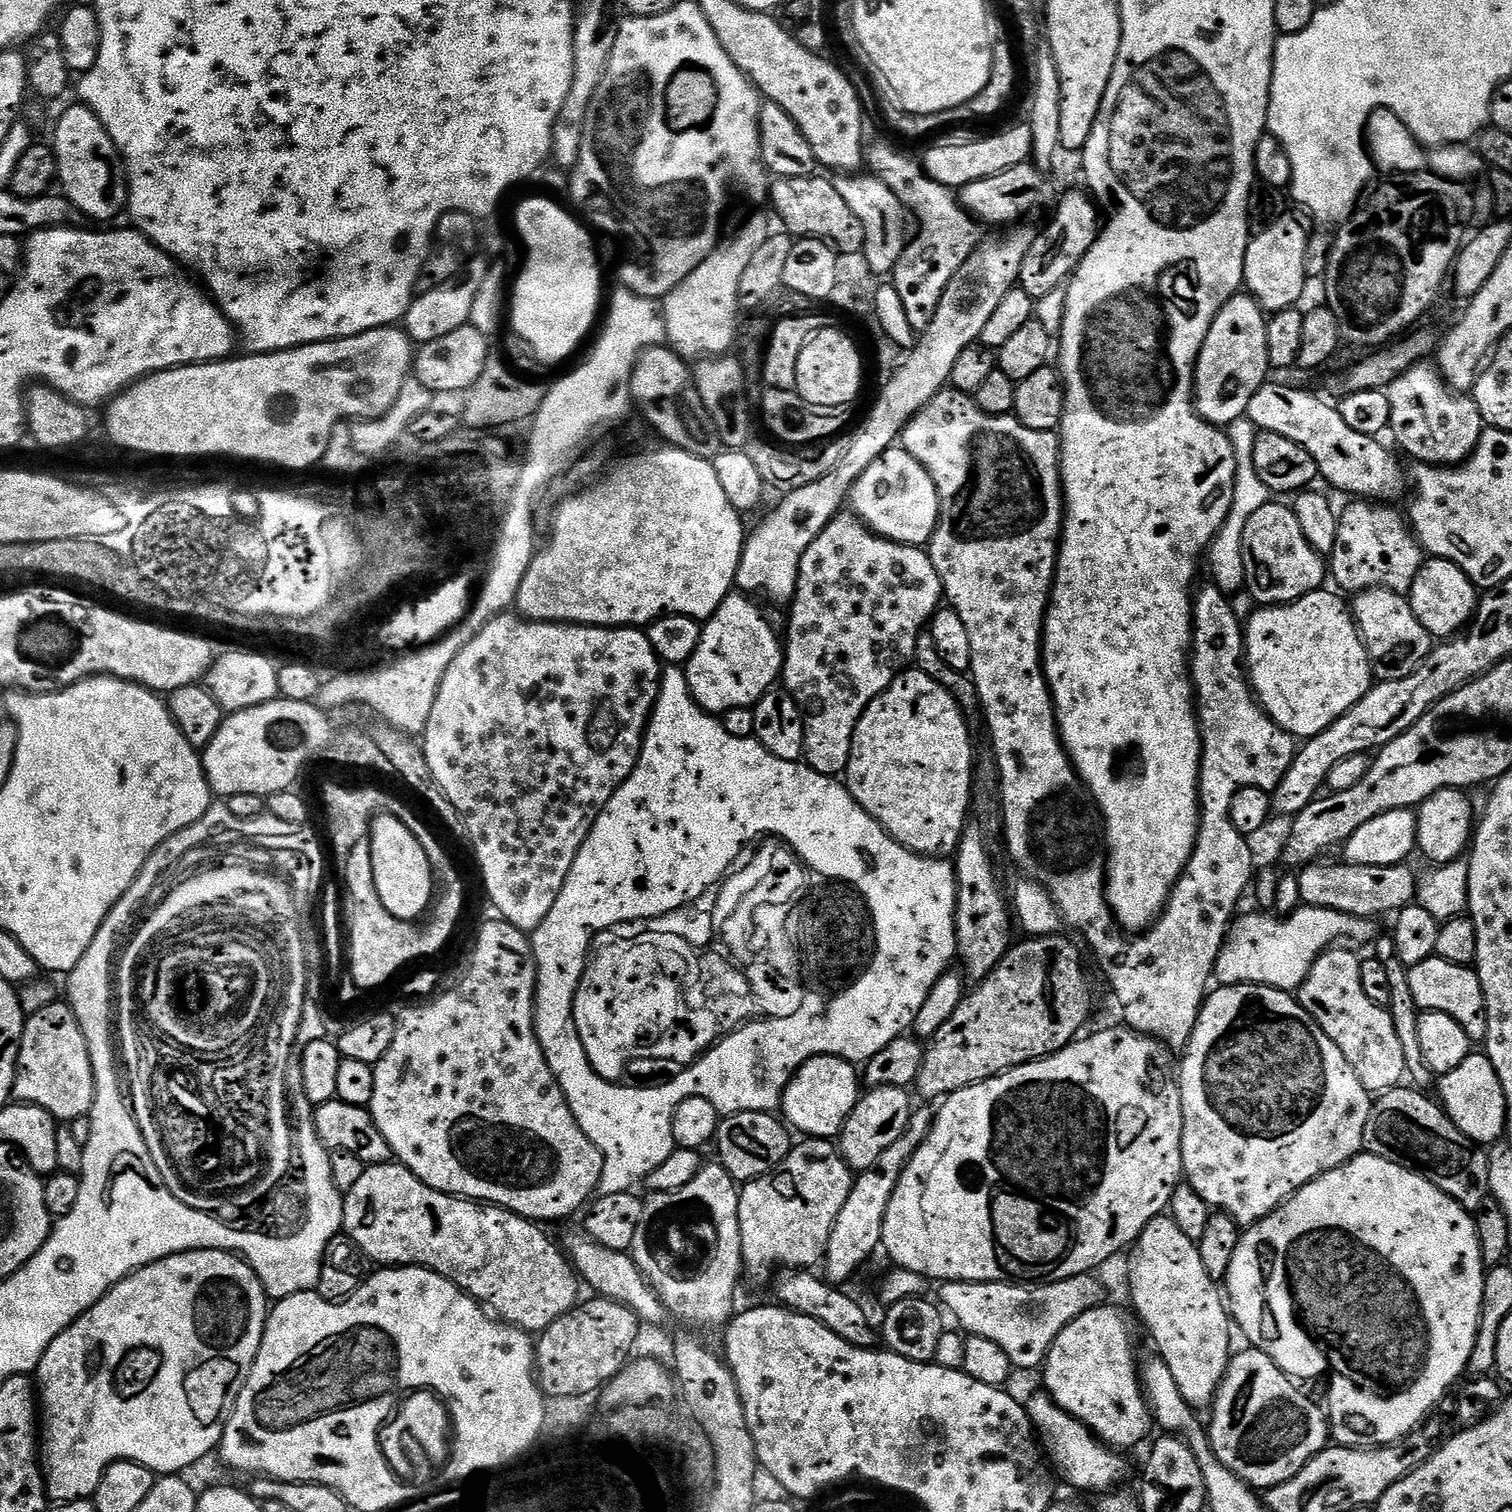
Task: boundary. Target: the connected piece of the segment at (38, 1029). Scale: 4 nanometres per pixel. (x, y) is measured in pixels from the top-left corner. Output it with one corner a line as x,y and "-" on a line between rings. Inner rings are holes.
67,1003
51,1004
46,1006
46,1010
38,1010
38,1014
25,1019
12,1095
19,1103
33,1104
46,1110
57,1122
71,1122
74,1118
82,1118
91,1112
94,1102
94,1070
90,1066
90,1050
86,1050
82,1026
78,1026
78,1018
74,1018

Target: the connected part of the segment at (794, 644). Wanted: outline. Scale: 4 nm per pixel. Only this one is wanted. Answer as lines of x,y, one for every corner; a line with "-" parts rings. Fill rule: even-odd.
841,511
828,523
826,530
822,530
822,534
818,534
818,538
814,538
814,542
810,542
810,550
806,550
806,554
802,554
796,597
792,599
790,605
792,617
788,620
788,636
786,632
784,670
782,673
783,687
792,695
794,702
800,707
800,713
804,719
803,759
808,767
818,774
833,778
847,773
848,759
852,749
852,735
866,710
866,706
870,706
870,702
874,702
874,698
878,698
878,694
885,692
890,686
890,682
894,682
894,678
915,661
918,638
921,632
929,627
932,615
941,607
943,596
944,587
938,578
938,570
934,570
934,562
923,547
915,544
896,544
893,540
885,540
883,536
872,531
859,516
851,511

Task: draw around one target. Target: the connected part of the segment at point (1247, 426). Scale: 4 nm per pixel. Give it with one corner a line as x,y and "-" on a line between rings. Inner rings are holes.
1247,418
1235,420
1226,428
1230,442
1234,446
1236,455
1236,485
1234,486
1234,502
1230,506
1230,514
1226,522
1218,530
1218,534
1212,539
1212,545
1208,547
1206,561
1212,567
1211,583
1220,588
1226,594
1231,594
1230,603
1234,614
1242,622
1248,621
1256,613
1256,599
1245,590
1246,566
1242,562
1242,534
1246,534
1246,522
1262,506
1270,503
1270,493
1266,482
1258,478
1258,470
1254,470
1254,442
1258,435
1258,429

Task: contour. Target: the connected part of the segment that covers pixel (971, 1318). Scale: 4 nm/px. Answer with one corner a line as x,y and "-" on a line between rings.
1091,1273
1075,1275
1062,1282
1034,1286
1004,1283
945,1281
939,1288
941,1305
958,1320
965,1333
986,1337
1004,1350
1017,1370
1039,1369
1054,1338
1073,1320
1107,1300
1099,1280

